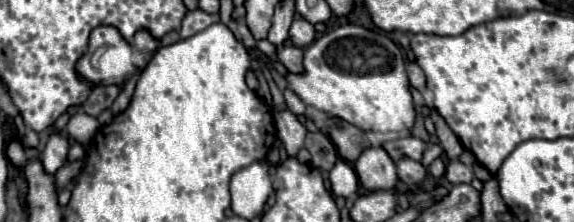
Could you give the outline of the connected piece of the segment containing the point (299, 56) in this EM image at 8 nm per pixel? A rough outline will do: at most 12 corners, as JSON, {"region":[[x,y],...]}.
{"region":[[277,46],[277,58],[289,72],[301,72],[303,50]]}

